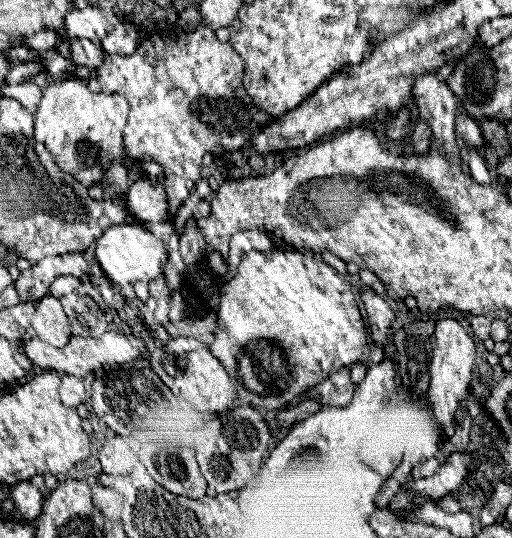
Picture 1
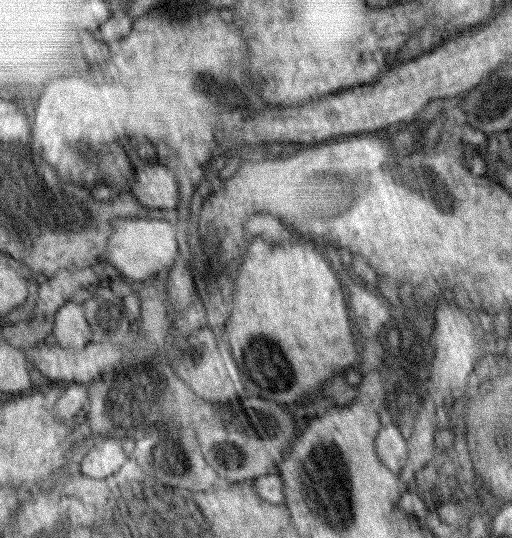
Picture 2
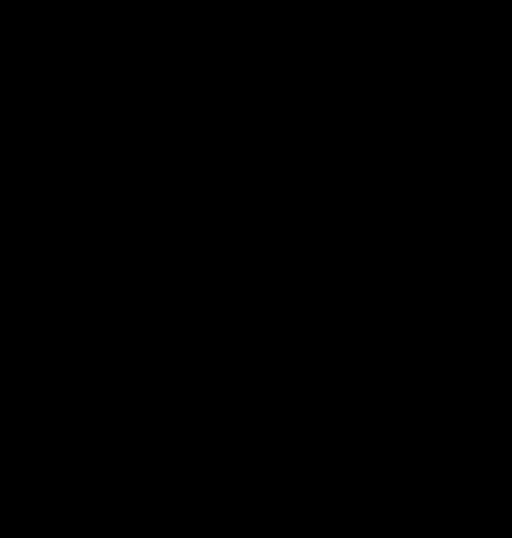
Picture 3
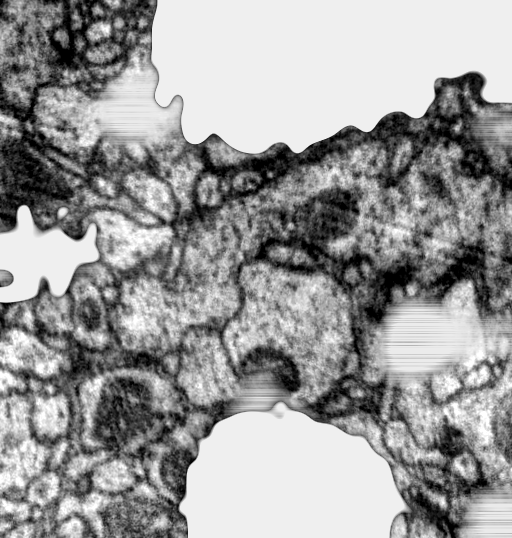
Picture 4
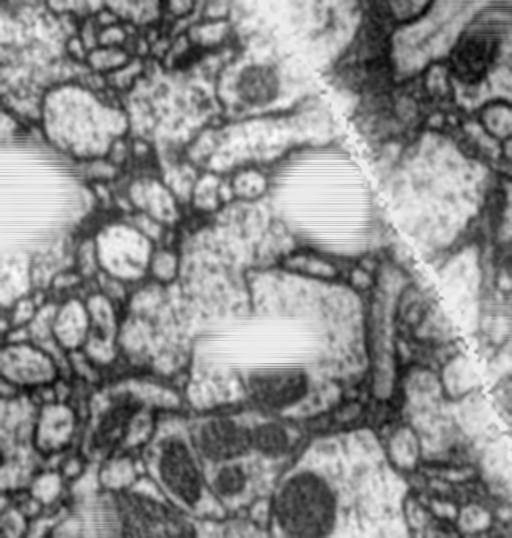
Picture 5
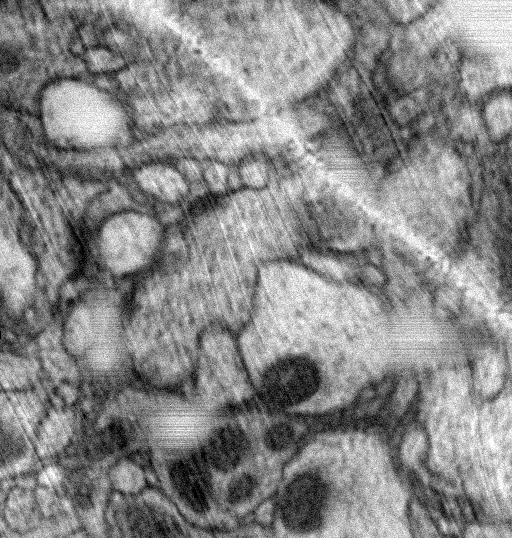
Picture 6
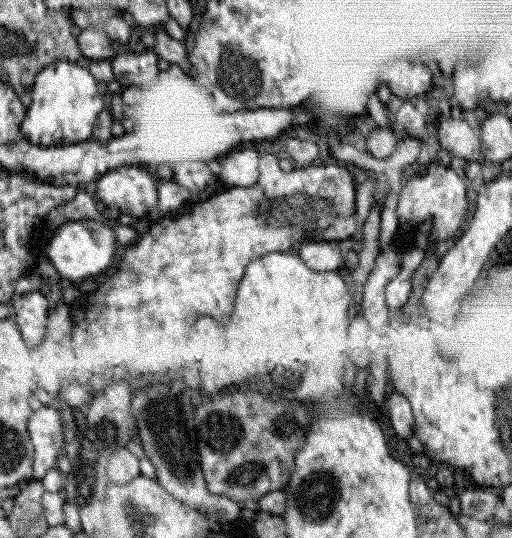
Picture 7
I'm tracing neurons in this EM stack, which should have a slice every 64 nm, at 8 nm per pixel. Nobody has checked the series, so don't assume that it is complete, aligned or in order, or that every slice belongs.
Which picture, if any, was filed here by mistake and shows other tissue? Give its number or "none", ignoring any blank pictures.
none

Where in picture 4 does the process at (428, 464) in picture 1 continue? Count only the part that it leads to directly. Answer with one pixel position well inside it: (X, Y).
(434, 476)

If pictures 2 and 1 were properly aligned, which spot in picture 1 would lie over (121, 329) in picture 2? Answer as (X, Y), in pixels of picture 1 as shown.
(101, 327)

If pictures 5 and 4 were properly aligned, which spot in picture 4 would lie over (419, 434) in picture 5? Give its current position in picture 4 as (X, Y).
(413, 426)

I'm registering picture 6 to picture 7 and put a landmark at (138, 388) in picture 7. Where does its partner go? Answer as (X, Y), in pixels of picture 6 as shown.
(144, 402)

